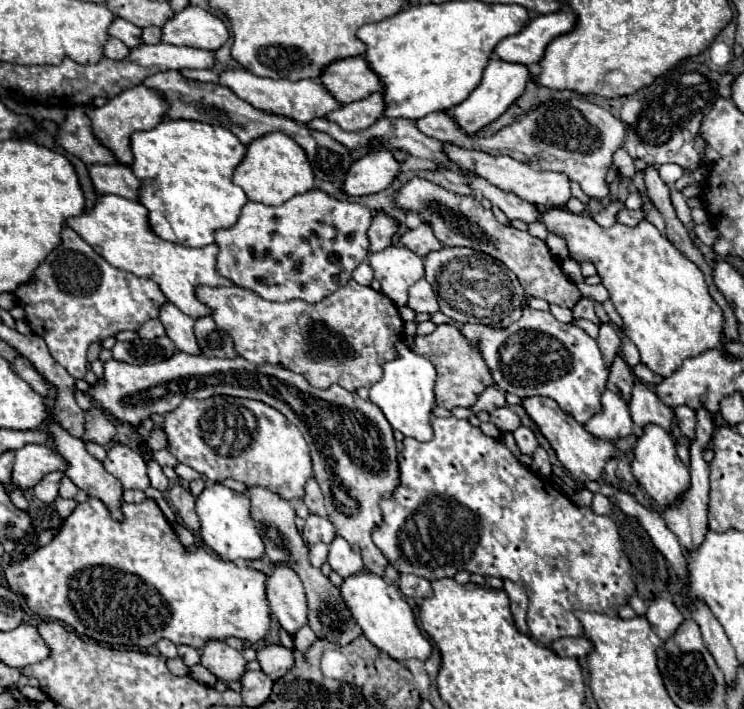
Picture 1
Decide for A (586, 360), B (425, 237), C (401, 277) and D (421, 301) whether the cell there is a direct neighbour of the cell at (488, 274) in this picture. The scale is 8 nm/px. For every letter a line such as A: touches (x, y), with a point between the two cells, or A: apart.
A: touches (474, 323)
B: touches (433, 251)
C: touches (423, 268)
D: touches (434, 292)

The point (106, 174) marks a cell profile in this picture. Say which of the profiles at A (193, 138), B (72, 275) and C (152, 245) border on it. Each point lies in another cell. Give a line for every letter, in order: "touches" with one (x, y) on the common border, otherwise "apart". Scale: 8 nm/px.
A: touches (138, 179)
B: apart
C: touches (119, 195)

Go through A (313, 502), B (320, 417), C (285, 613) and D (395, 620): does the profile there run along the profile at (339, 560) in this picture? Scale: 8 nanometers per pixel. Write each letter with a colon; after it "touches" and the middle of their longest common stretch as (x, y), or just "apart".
A: apart
B: touches (356, 547)
C: apart
D: touches (355, 573)

